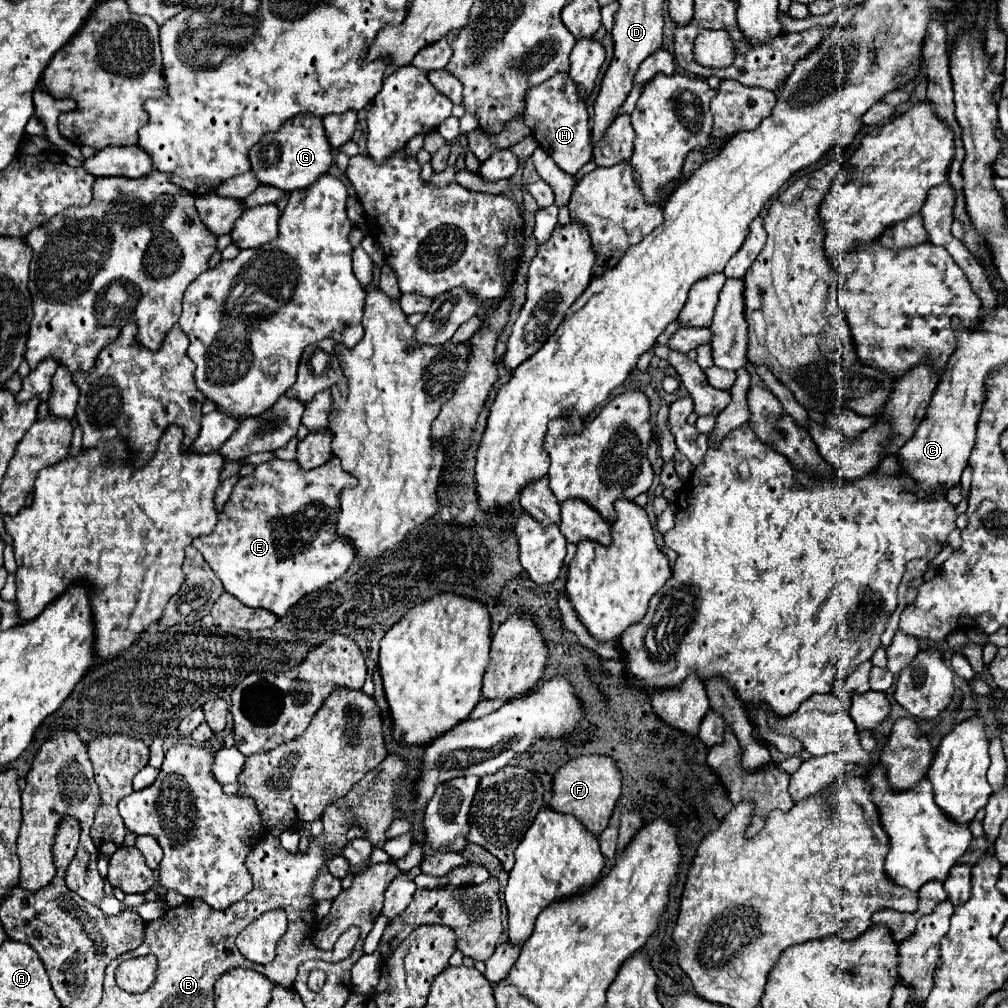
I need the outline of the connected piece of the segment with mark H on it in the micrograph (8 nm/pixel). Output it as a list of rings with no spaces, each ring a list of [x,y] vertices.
[[[568,72],[554,74],[542,84],[528,88],[526,106],[524,106],[524,124],[532,130],[536,142],[552,156],[552,160],[564,172],[576,174],[586,162],[592,160],[586,98],[580,96],[578,86]]]

